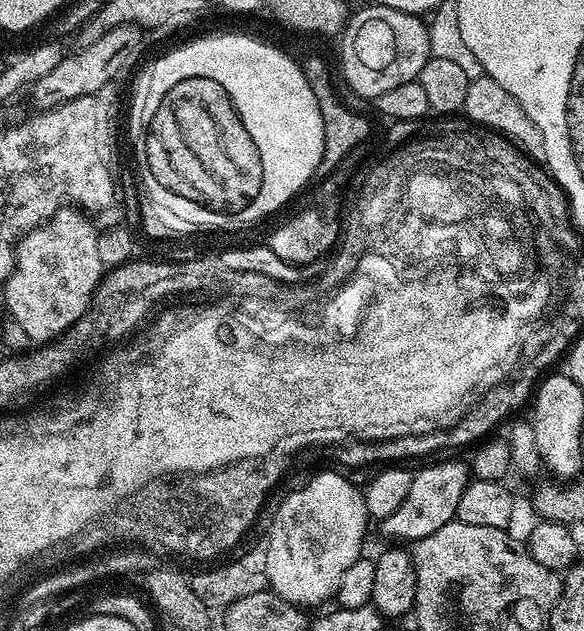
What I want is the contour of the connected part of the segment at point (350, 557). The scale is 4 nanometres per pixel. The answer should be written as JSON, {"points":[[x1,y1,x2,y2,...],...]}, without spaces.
{"points":[[323,471,317,480,311,479,300,491,295,491,269,519,271,549,267,554,267,581,270,590,285,601,297,603,304,609,312,609,318,603,330,600,345,577,349,565,360,562,363,538,367,535,369,509,363,503,363,491,355,488,343,475,335,471]]}

